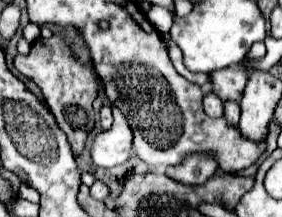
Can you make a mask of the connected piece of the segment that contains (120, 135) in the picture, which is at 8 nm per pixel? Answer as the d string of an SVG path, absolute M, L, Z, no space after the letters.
M113 108L113 126L101 132L91 148L93 162L101 168L113 168L129 160L133 154L133 130L127 122L127 116Z

